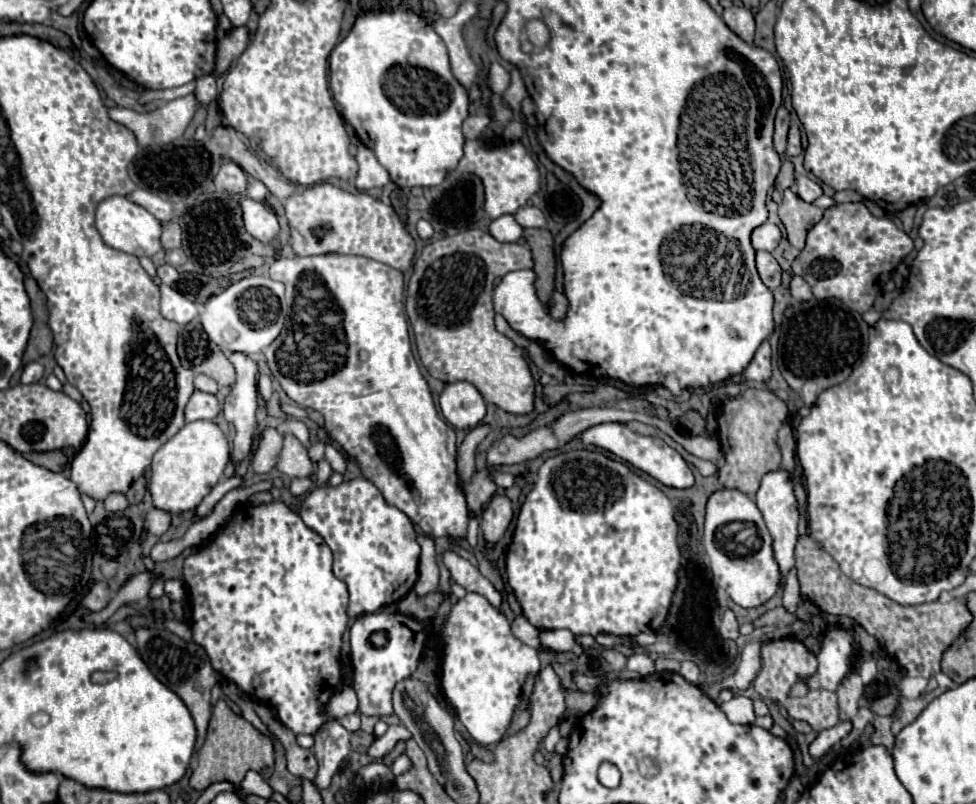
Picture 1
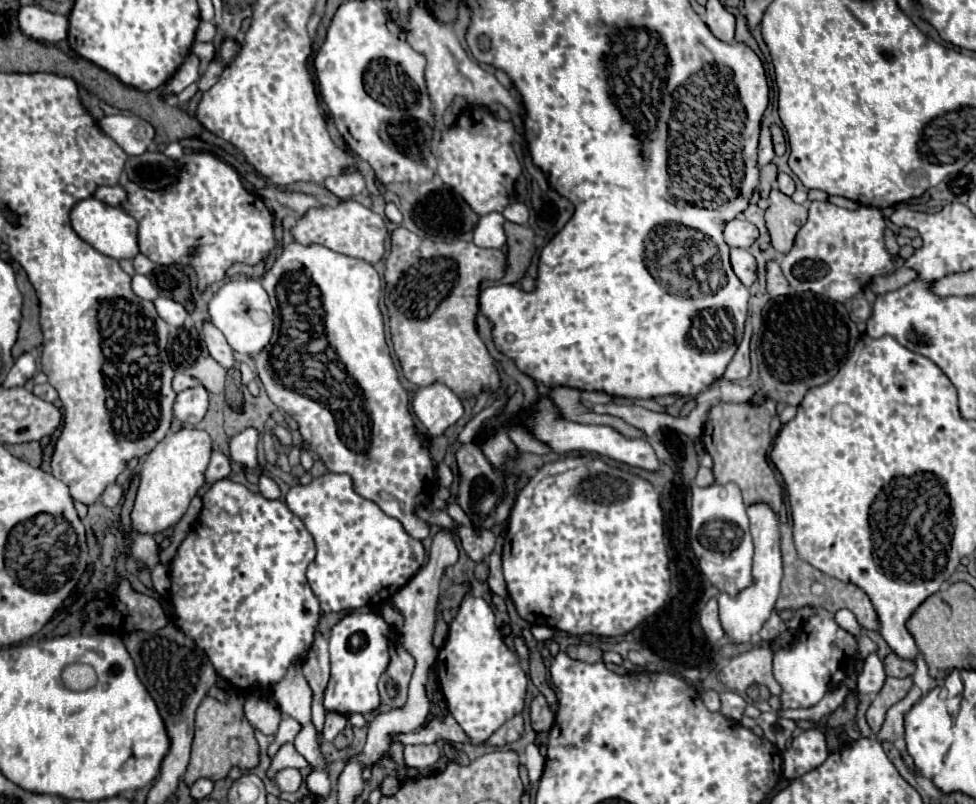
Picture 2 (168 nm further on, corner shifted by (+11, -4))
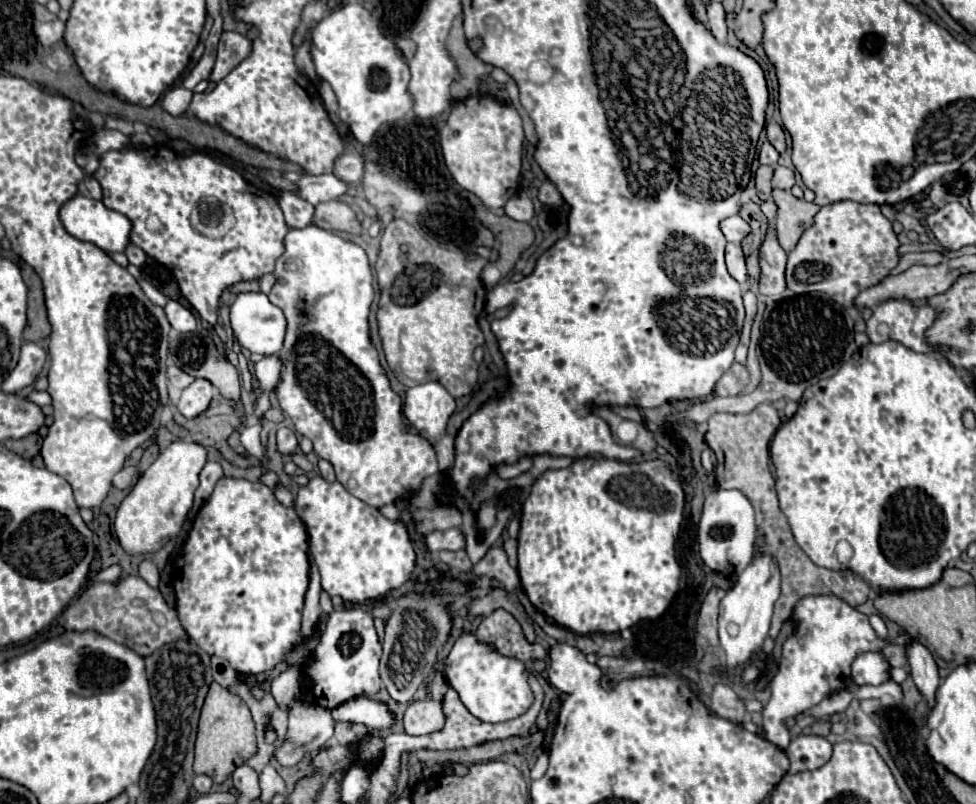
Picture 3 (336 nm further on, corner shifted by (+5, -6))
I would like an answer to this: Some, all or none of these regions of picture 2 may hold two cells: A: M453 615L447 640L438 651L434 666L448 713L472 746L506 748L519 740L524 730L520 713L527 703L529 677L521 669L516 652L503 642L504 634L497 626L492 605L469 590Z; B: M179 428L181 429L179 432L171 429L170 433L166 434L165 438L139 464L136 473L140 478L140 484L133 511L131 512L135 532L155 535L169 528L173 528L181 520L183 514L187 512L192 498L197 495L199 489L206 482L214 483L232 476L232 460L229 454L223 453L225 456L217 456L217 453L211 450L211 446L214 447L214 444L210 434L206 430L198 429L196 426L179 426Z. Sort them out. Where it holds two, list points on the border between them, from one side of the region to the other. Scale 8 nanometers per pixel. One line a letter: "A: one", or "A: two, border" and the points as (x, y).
A: two, border (519, 713), (507, 719), (491, 735), (486, 744)
B: two, border (214, 453), (209, 458), (208, 465), (204, 471), (206, 481)

